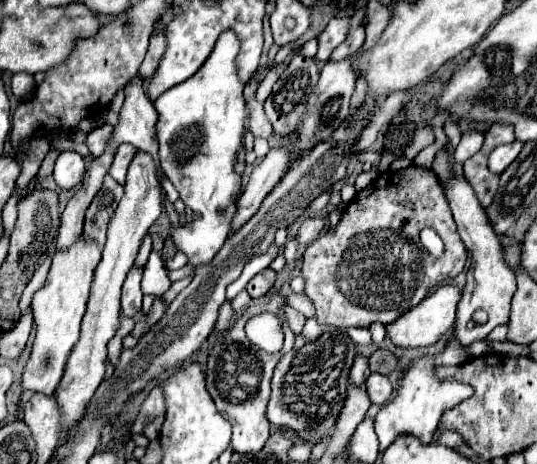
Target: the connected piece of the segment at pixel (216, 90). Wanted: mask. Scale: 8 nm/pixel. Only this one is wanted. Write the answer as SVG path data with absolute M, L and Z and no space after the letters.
M224 31L210 57L204 61L190 79L174 85L162 93L154 107L158 111L158 143L160 143L160 167L164 175L174 183L182 203L188 211L196 211L200 219L182 223L172 229L170 235L176 247L188 255L188 263L198 267L212 261L218 249L224 245L232 231L232 219L236 213L236 193L240 189L240 177L234 169L240 143L244 143L248 109L244 101L244 83L238 77L236 57L240 41L236 33Z

